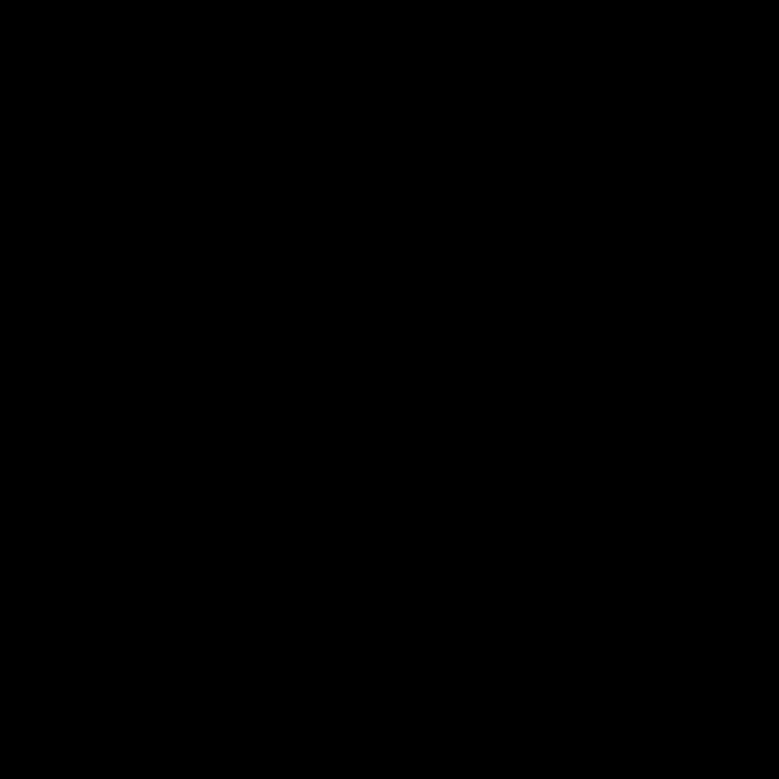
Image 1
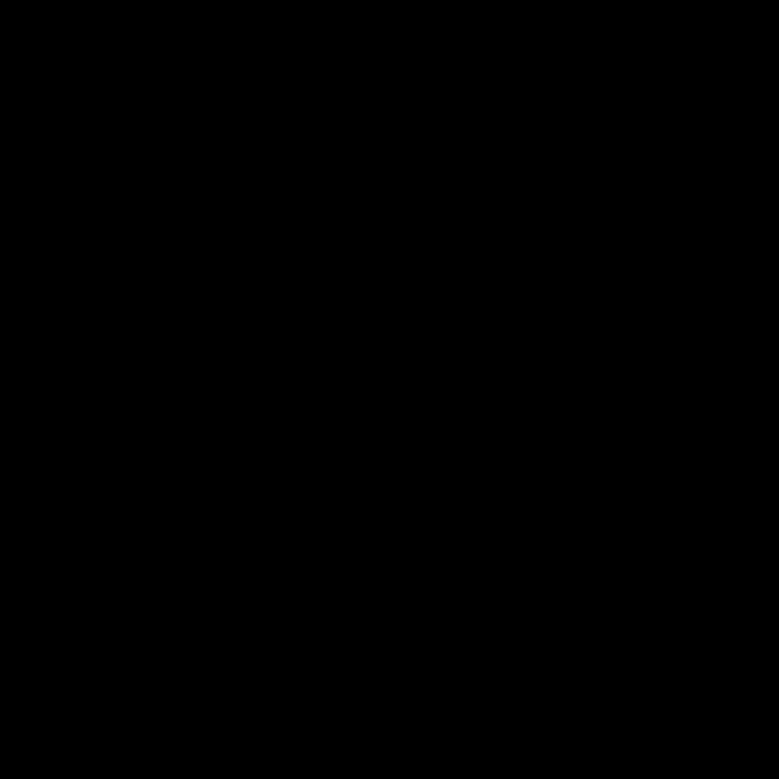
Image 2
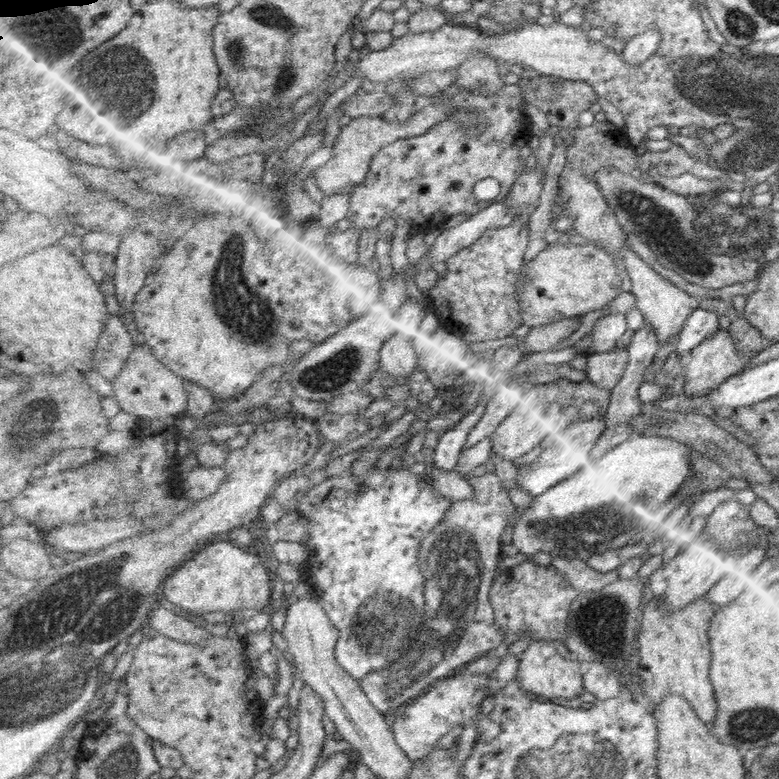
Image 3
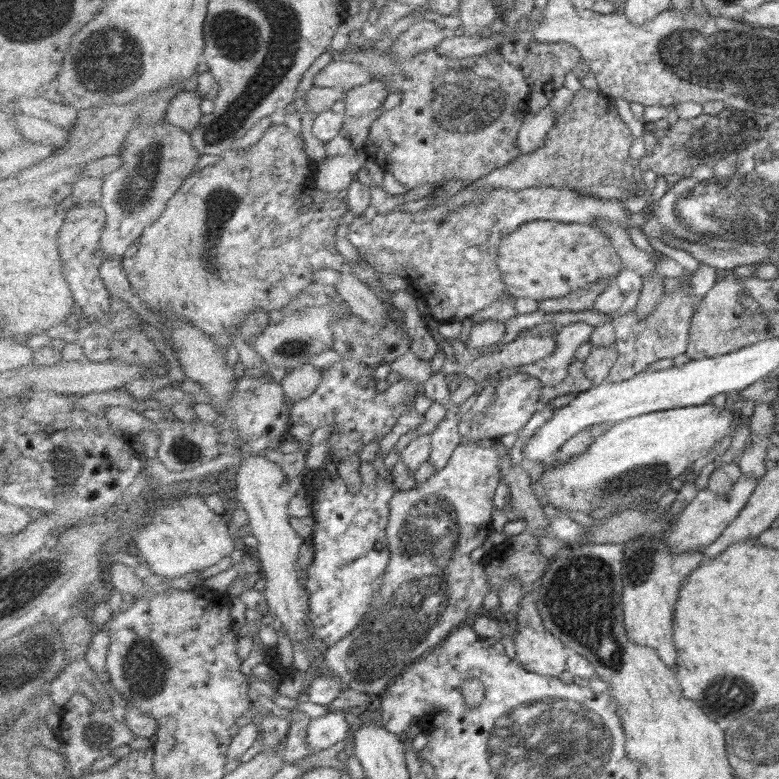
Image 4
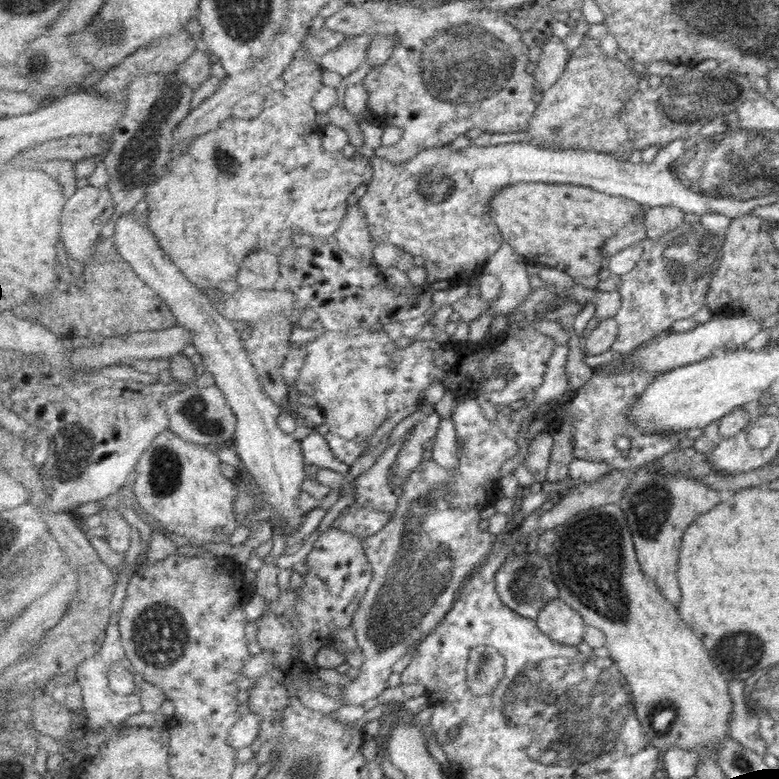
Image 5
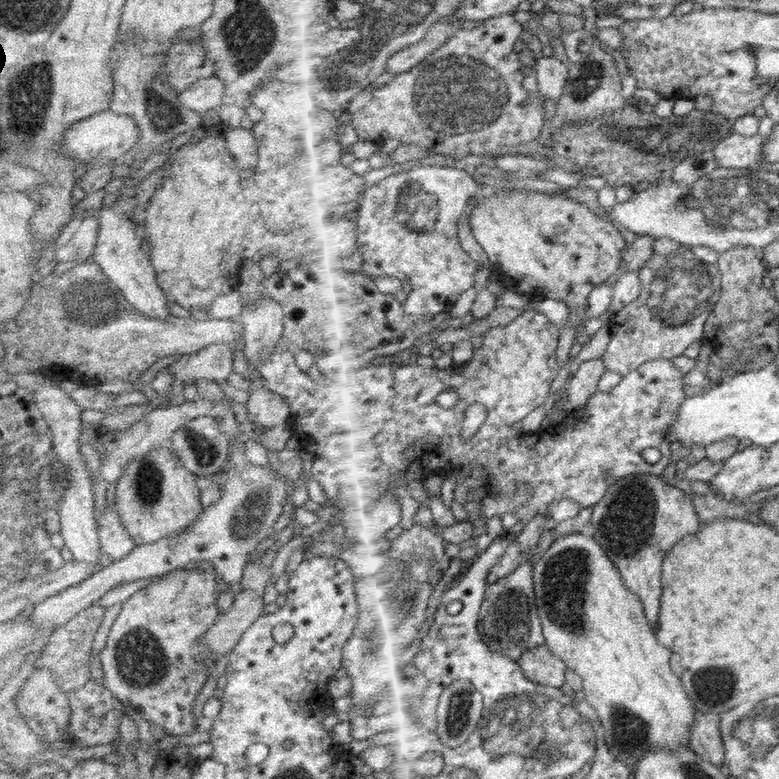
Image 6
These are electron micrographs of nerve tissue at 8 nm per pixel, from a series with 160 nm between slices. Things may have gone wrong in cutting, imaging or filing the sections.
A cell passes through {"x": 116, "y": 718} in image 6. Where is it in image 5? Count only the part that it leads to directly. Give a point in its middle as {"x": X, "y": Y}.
{"x": 103, "y": 707}

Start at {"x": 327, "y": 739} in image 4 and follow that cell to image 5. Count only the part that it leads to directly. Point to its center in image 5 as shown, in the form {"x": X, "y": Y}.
{"x": 432, "y": 547}

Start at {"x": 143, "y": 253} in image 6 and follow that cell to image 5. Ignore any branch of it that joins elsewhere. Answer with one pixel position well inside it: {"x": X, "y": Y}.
{"x": 275, "y": 459}

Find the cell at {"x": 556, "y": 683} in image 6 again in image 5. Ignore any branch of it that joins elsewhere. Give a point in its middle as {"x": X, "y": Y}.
{"x": 562, "y": 623}

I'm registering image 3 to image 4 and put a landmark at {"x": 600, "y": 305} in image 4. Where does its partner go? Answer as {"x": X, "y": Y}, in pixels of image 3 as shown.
{"x": 607, "y": 327}

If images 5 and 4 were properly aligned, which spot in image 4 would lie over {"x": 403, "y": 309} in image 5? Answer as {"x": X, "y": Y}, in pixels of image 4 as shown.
{"x": 394, "y": 342}

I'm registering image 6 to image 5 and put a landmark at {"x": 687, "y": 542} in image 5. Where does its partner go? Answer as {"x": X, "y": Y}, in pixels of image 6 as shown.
{"x": 671, "y": 578}

